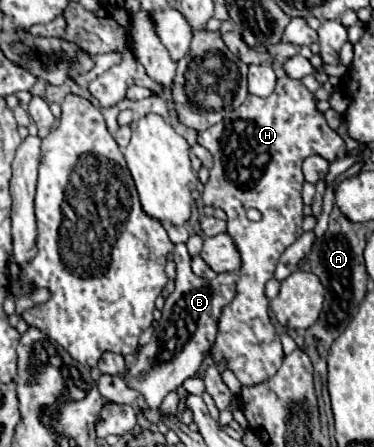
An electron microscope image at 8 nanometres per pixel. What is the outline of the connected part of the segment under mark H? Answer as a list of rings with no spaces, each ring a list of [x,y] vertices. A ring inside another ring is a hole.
[[[288,76],[278,78],[268,98],[248,94],[246,102],[226,116],[224,122],[200,132],[198,144],[214,156],[202,200],[206,206],[226,212],[228,234],[234,238],[242,256],[236,298],[222,310],[212,358],[216,364],[226,360],[238,380],[244,386],[252,386],[274,376],[284,358],[280,338],[268,316],[264,286],[274,276],[282,252],[304,232],[304,204],[300,196],[304,184],[302,162],[312,154],[320,154],[328,162],[342,160],[348,150],[344,140],[326,124],[324,114],[316,108],[314,94],[300,80]],[[248,208],[258,208],[262,220],[248,220]]]

